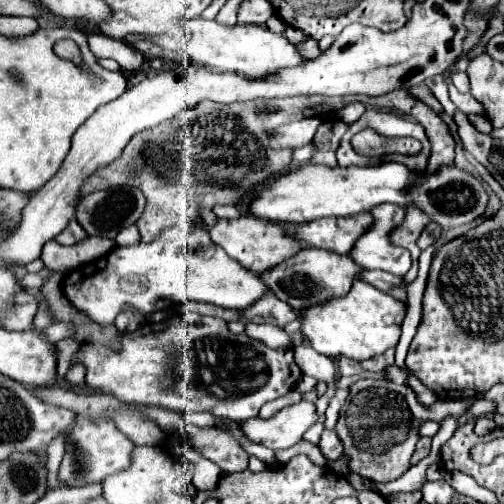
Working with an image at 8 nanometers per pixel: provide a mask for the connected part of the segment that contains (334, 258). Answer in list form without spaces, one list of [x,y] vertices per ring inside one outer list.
[[[304,247],[288,261],[282,261],[266,269],[258,277],[264,281],[264,285],[270,289],[272,295],[286,301],[294,309],[304,309],[308,305],[318,305],[318,301],[328,301],[332,297],[340,297],[348,293],[358,271],[360,267],[352,265],[352,259],[348,255],[338,255],[326,249]]]

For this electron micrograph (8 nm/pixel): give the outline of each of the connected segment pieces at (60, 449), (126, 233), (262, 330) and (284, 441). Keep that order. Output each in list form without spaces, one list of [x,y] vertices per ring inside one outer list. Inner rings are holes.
[[[60,435],[52,447],[48,447],[48,491],[58,487],[58,465],[64,457],[64,437],[66,435]]]
[[[130,225],[130,227],[124,227],[122,229],[122,233],[120,235],[116,235],[116,243],[118,245],[136,245],[136,243],[140,243],[140,233],[138,233],[138,229],[134,227],[134,225]]]
[[[246,325],[246,335],[262,341],[268,347],[292,347],[292,337],[278,325]]]
[[[300,401],[296,405],[290,405],[282,411],[278,411],[270,419],[252,417],[246,421],[236,421],[242,435],[252,441],[260,443],[268,449],[286,449],[296,445],[304,431],[316,421],[314,405],[310,401]]]

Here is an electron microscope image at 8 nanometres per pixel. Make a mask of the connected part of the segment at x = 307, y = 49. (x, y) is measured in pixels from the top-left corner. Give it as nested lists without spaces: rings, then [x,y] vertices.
[[[306,37],[302,43],[296,43],[296,49],[300,49],[300,55],[304,55],[304,57],[316,57],[316,55],[320,55],[318,43],[312,37]]]

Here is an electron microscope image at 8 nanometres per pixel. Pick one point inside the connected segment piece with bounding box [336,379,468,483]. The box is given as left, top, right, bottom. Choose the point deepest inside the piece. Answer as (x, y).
(379, 427)

